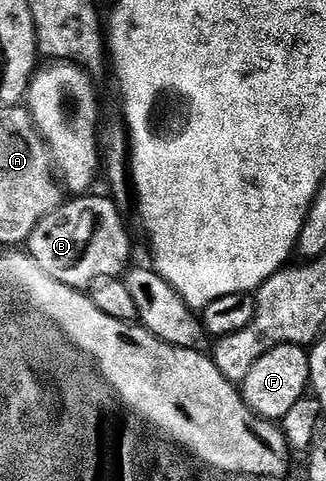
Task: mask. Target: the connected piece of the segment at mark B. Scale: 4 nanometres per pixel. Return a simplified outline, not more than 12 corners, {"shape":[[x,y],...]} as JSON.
{"shape":[[73,195],[35,223],[29,256],[82,291],[133,249],[109,195]]}

